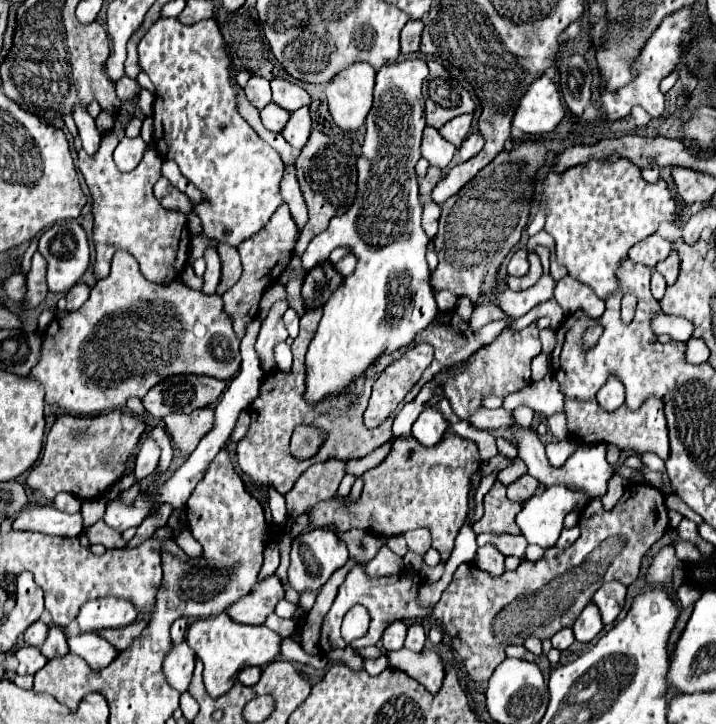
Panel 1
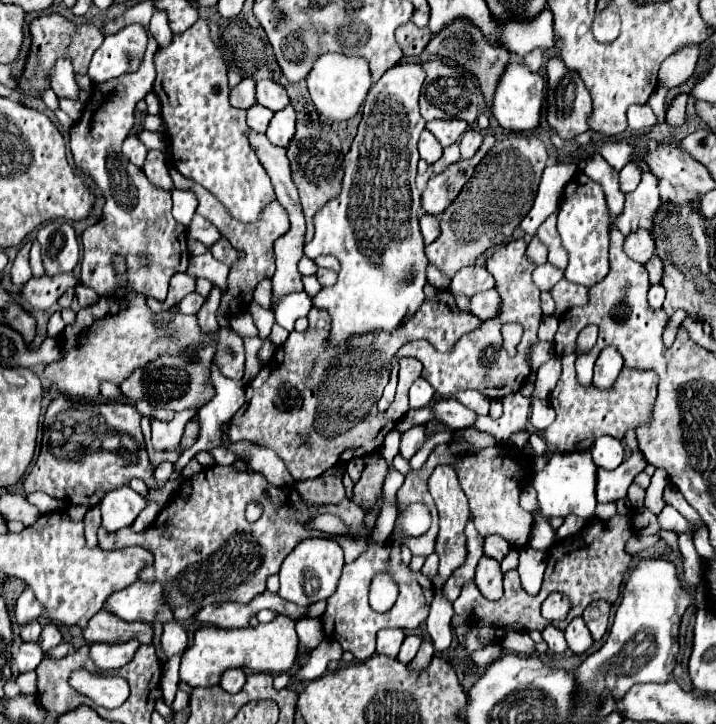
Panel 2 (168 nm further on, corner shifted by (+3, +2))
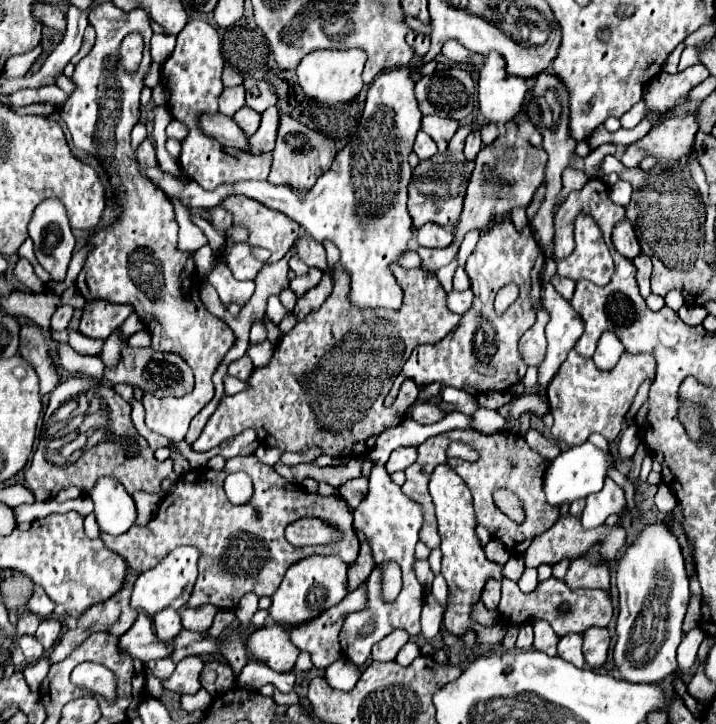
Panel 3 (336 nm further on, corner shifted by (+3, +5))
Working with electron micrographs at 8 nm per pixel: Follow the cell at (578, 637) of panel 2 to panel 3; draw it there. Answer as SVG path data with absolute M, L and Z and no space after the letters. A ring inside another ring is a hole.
M571 632L571 636L563 636L563 638L559 640L557 654L559 654L561 658L569 660L571 664L575 664L577 668L583 668L583 666L585 666L585 658L583 658L581 644L583 644L583 636Z

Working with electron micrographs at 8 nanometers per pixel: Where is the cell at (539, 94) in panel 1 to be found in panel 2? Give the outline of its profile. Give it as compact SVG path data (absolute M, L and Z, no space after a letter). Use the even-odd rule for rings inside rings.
M509 59L495 95L493 95L493 103L491 103L491 113L497 119L497 123L503 129L511 129L511 131L531 131L539 125L539 115L541 115L541 101L543 101L543 77L539 73L531 73L525 65L515 63L515 59Z

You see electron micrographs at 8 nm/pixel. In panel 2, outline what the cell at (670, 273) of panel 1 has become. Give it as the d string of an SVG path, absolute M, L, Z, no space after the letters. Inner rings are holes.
M651 257L651 259L649 259L643 267L647 269L647 273L649 273L649 281L651 281L653 285L661 281L661 275L663 275L663 265L661 265L659 257Z

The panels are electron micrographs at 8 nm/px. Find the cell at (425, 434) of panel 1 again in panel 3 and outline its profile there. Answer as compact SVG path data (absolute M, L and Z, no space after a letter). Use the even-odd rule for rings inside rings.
M407 446L407 448L397 448L391 452L385 468L389 474L397 472L397 470L405 470L409 464L413 464L417 460L417 448L415 446Z

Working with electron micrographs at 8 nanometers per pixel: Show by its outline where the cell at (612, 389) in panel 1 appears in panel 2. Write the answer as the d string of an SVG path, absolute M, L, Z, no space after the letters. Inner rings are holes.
M605 347L601 351L601 355L595 361L595 375L593 375L593 383L599 389L607 389L615 383L617 375L623 369L623 357L615 347Z

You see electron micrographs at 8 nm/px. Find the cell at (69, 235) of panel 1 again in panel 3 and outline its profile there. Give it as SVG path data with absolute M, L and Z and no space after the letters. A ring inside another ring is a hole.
M45 200L35 208L29 222L29 236L35 242L35 256L53 280L63 280L75 238L69 228L67 212L59 200Z

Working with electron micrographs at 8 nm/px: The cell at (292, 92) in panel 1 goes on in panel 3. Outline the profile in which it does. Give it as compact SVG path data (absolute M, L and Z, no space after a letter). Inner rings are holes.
M245 78L243 84L247 88L247 106L257 110L259 114L265 112L269 106L277 104L277 92L269 82L255 80L255 78Z

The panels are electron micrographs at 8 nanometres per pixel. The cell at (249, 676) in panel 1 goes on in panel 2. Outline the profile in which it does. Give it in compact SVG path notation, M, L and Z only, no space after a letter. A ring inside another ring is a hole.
M227 669L223 675L221 675L221 681L219 681L219 687L229 691L229 693L237 693L241 691L243 683L245 683L245 673L241 669Z

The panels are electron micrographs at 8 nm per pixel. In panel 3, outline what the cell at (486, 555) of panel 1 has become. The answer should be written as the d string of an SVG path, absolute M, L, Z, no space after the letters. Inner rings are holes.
M487 580L487 584L483 586L481 592L481 600L485 602L487 608L497 608L499 604L499 596L501 596L501 582L499 580Z

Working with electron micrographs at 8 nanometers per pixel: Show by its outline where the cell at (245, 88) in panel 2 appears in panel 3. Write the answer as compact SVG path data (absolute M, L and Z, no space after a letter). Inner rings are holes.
M243 84L235 88L225 88L219 96L219 112L225 116L233 116L241 106L245 106L245 88Z

